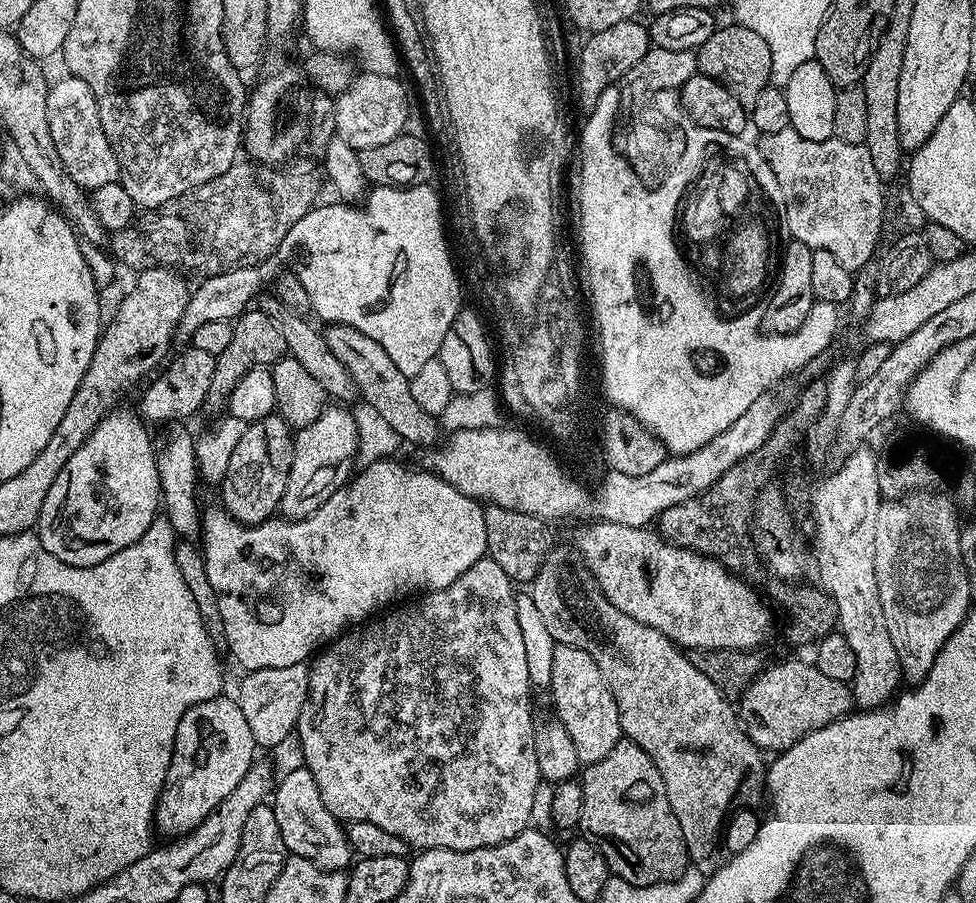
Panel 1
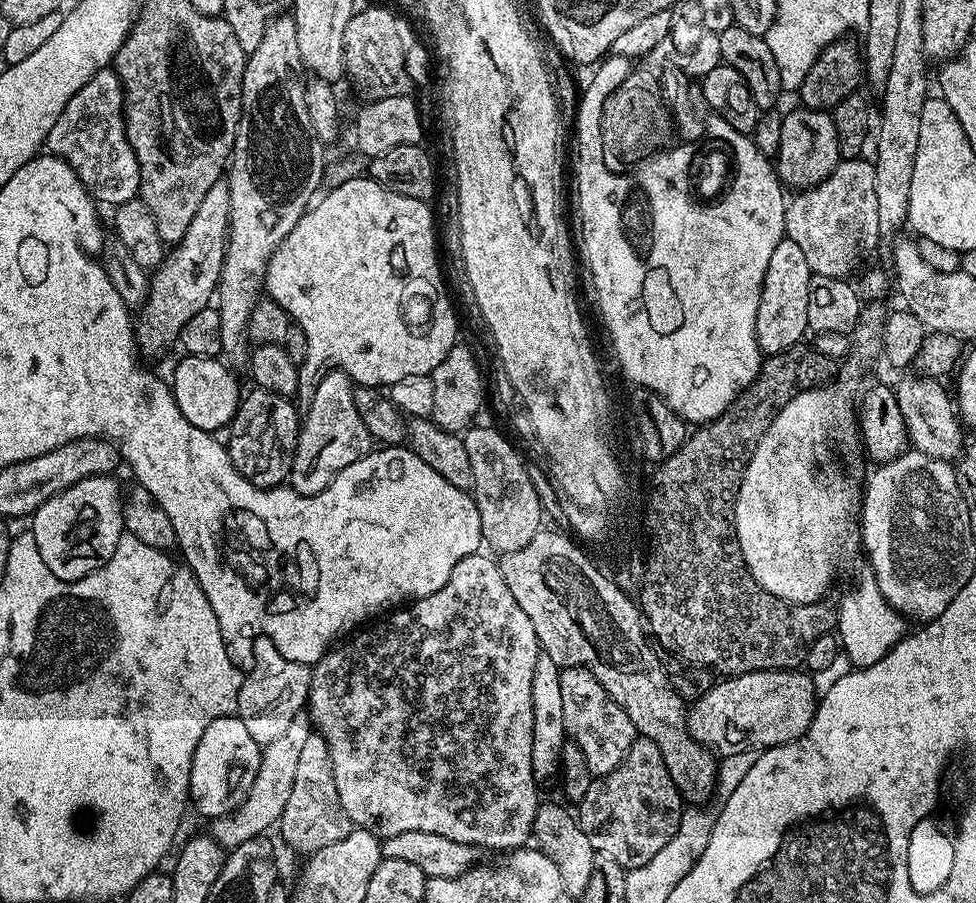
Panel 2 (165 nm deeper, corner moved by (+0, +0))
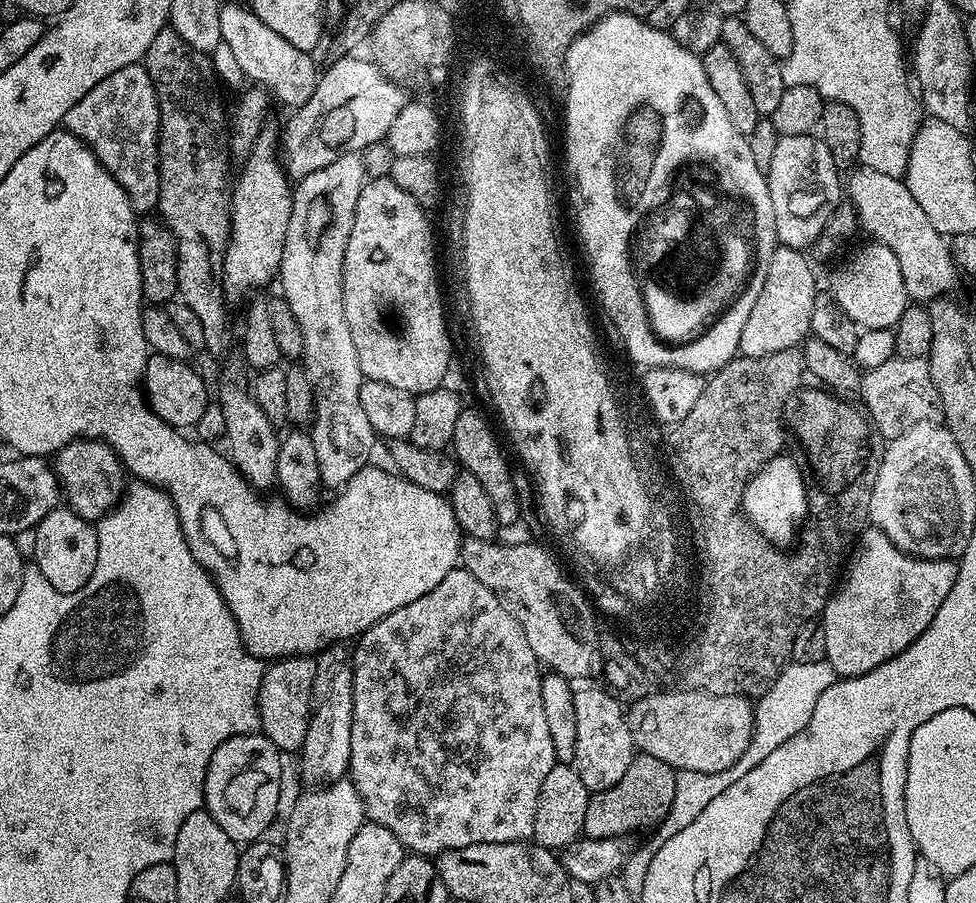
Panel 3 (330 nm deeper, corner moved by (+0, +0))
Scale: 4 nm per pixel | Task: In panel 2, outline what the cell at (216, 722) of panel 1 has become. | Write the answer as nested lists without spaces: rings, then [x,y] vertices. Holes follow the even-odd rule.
[[[223,716],[210,722],[210,726],[202,730],[202,738],[198,738],[198,750],[194,750],[194,762],[190,770],[188,791],[194,808],[207,818],[215,818],[230,814],[242,806],[250,794],[250,786],[254,786],[261,751],[261,744],[254,742],[239,716]]]

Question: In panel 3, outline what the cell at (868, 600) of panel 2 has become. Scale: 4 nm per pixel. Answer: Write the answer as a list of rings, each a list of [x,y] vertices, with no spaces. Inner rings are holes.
[[[866,527],[856,537],[846,571],[822,613],[826,630],[826,659],[837,677],[861,676],[902,654],[902,650],[906,650],[906,646],[910,646],[910,642],[917,640],[922,630],[930,626],[934,614],[938,614],[938,606],[946,602],[946,594],[950,594],[950,586],[954,586],[956,581],[957,567],[956,560],[922,560],[919,556],[908,556],[898,550],[898,546],[894,546],[880,528]]]

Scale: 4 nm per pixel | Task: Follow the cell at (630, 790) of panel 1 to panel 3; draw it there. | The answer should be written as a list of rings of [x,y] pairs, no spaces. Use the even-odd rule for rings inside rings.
[[[643,754],[633,755],[630,766],[626,766],[626,774],[622,774],[622,779],[617,784],[610,786],[604,792],[593,792],[589,795],[583,835],[590,840],[602,840],[611,836],[628,838],[631,837],[631,832],[640,832],[643,828],[655,829],[656,825],[663,820],[664,815],[670,810],[670,802],[674,802],[676,774],[677,769],[662,762],[662,758]]]

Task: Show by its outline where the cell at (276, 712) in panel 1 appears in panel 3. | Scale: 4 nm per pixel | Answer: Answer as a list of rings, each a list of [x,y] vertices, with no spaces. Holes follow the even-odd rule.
[[[311,655],[285,656],[269,663],[264,669],[258,690],[258,710],[260,711],[259,731],[281,753],[299,753],[306,738],[306,726],[314,707],[312,687],[316,661]]]

